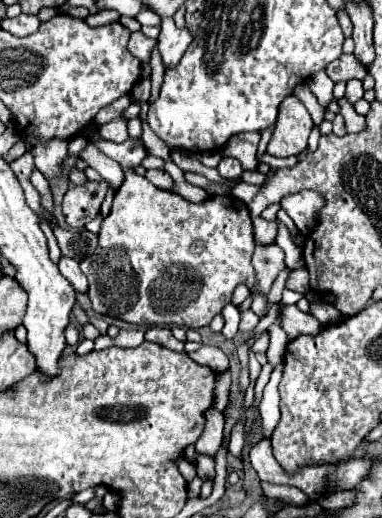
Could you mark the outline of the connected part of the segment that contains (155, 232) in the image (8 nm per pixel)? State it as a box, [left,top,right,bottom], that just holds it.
[79,128,267,328]

